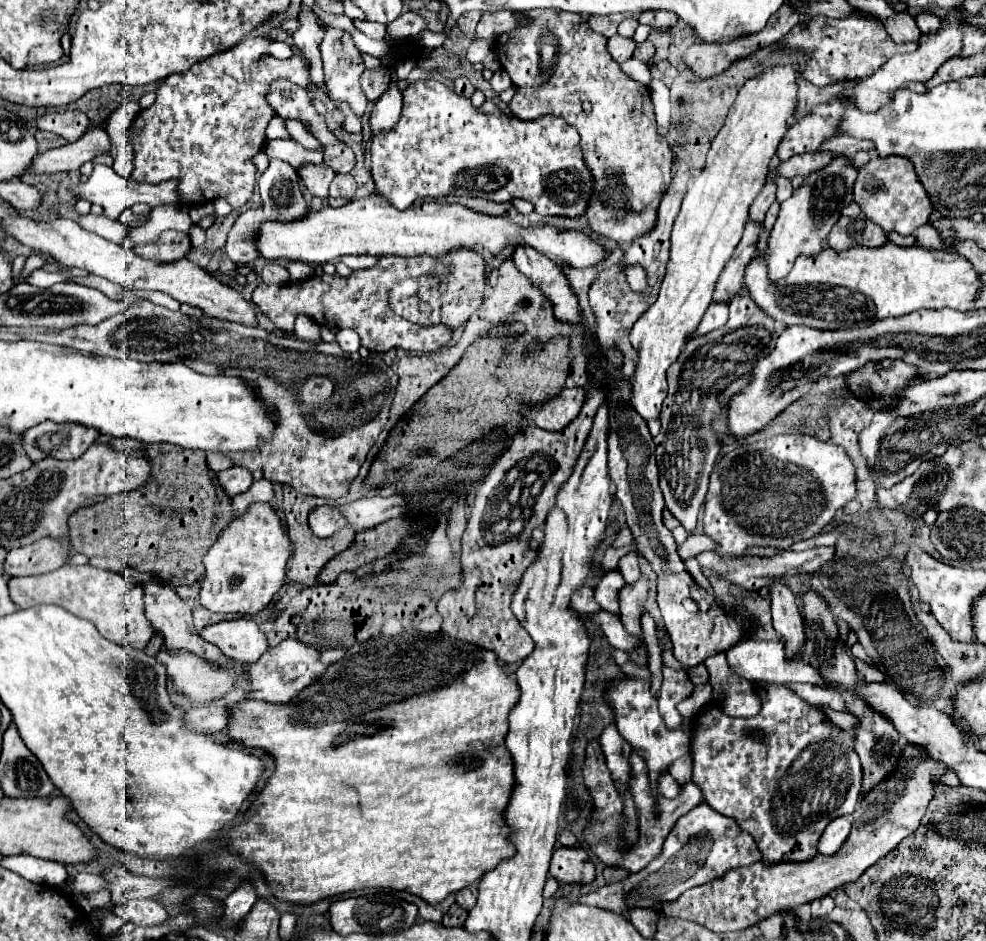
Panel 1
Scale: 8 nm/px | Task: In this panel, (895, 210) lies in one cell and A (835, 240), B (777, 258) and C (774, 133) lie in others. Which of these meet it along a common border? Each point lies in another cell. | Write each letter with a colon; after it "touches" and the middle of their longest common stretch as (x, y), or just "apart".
A: touches (874, 222)
B: touches (853, 184)
C: apart

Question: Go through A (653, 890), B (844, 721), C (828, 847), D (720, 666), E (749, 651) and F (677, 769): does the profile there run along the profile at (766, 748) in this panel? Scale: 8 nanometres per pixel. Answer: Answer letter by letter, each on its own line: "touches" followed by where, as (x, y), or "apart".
A: touches (738, 825)
B: touches (830, 720)
C: touches (825, 829)
D: touches (742, 717)
E: touches (771, 683)
F: touches (692, 767)

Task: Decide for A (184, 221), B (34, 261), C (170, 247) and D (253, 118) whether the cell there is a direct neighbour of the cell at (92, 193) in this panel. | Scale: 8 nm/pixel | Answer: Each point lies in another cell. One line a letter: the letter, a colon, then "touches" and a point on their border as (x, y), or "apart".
A: touches (168, 204)
B: apart
C: apart
D: touches (150, 182)

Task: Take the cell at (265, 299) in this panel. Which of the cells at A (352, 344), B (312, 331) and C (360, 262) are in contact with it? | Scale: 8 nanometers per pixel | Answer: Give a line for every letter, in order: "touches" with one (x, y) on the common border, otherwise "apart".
A: touches (354, 331)
B: touches (306, 317)
C: touches (366, 267)

